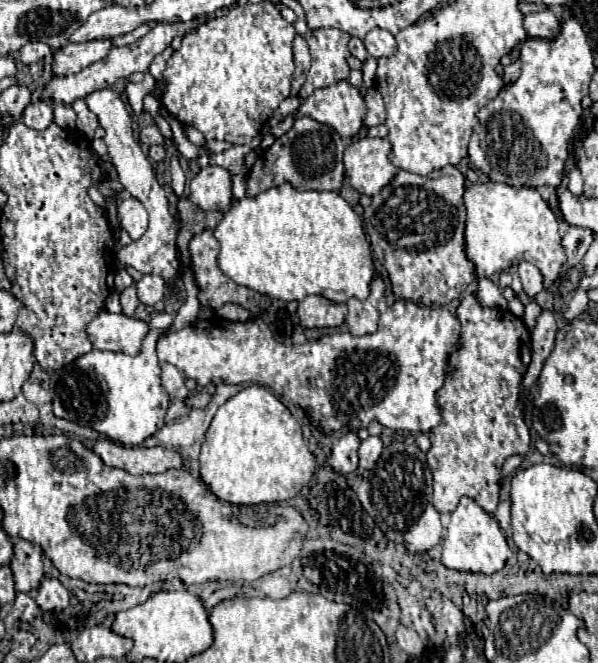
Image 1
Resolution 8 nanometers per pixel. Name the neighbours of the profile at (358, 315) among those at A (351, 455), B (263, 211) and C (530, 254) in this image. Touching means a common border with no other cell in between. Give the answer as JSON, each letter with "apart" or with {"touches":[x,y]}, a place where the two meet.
{"A":"apart","B":{"touches":[368,293]},"C":"apart"}

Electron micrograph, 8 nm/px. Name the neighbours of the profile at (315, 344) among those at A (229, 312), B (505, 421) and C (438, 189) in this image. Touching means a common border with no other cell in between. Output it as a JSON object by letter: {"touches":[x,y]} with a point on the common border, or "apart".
{"A":{"touches":[231,321]},"B":{"touches":[448,374]},"C":{"touches":[421,303]}}

